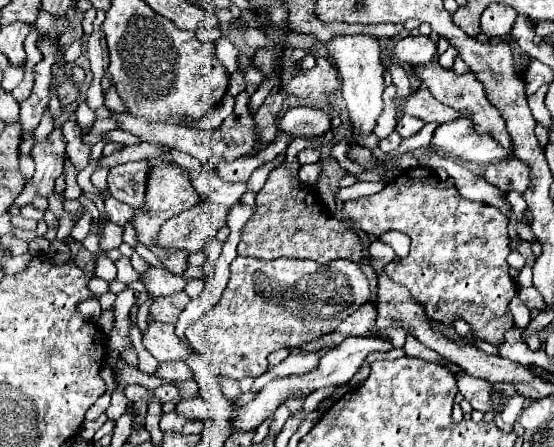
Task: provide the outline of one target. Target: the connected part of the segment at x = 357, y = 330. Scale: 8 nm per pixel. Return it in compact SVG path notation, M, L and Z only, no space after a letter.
M368 302L368 304L364 304L364 306L356 310L352 316L348 316L332 334L326 334L318 342L308 342L308 344L304 344L300 348L304 352L316 352L316 350L320 350L324 346L340 344L348 336L378 336L379 333L375 331L376 317L376 305L373 302Z

